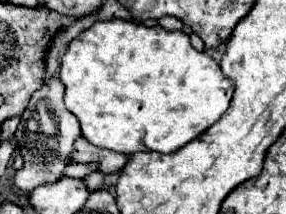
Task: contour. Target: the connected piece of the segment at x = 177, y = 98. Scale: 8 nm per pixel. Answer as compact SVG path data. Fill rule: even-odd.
M98 20L94 22L88 30L84 30L76 40L70 42L66 54L62 56L62 64L60 64L60 80L64 82L66 86L66 92L64 92L64 104L66 108L78 118L80 126L82 126L82 136L98 146L98 148L108 148L108 150L114 150L114 152L122 152L122 154L136 154L136 152L160 152L160 154L170 154L170 152L176 152L178 148L182 148L184 144L188 144L190 140L198 138L204 130L208 130L214 122L220 120L220 116L228 110L228 104L230 104L230 98L232 98L232 90L234 90L234 84L230 78L226 78L220 70L220 64L208 56L206 52L198 52L196 48L192 48L190 44L190 38L176 30L176 32L168 32L164 30L162 26L152 26L152 28L146 28L144 24L134 24L134 22L126 22L126 20Z

